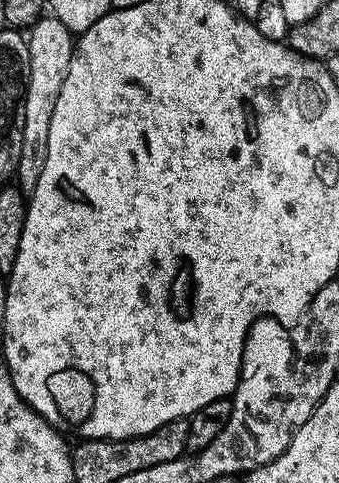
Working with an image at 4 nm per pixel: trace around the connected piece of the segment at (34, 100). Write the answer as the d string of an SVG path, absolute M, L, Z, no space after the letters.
M53 17L39 19L28 31L26 44L30 68L24 76L24 141L20 145L20 161L16 172L17 186L26 193L36 189L36 181L40 181L40 173L44 169L48 129L52 125L52 113L56 110L64 77L68 77L68 65L72 61L75 42L75 36L70 30Z

